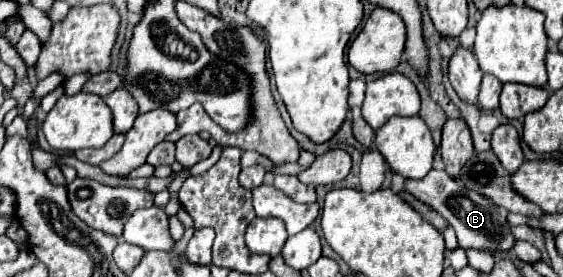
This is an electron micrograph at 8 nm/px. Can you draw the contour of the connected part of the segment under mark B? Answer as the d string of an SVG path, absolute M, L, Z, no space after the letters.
M432 169L424 179L418 181L408 179L406 191L410 191L416 199L430 205L434 211L438 211L454 227L458 237L458 247L462 249L482 249L488 253L496 253L496 251L510 251L512 243L516 243L514 235L510 233L506 215L502 217L494 203L490 203L484 195L462 187L446 171Z

